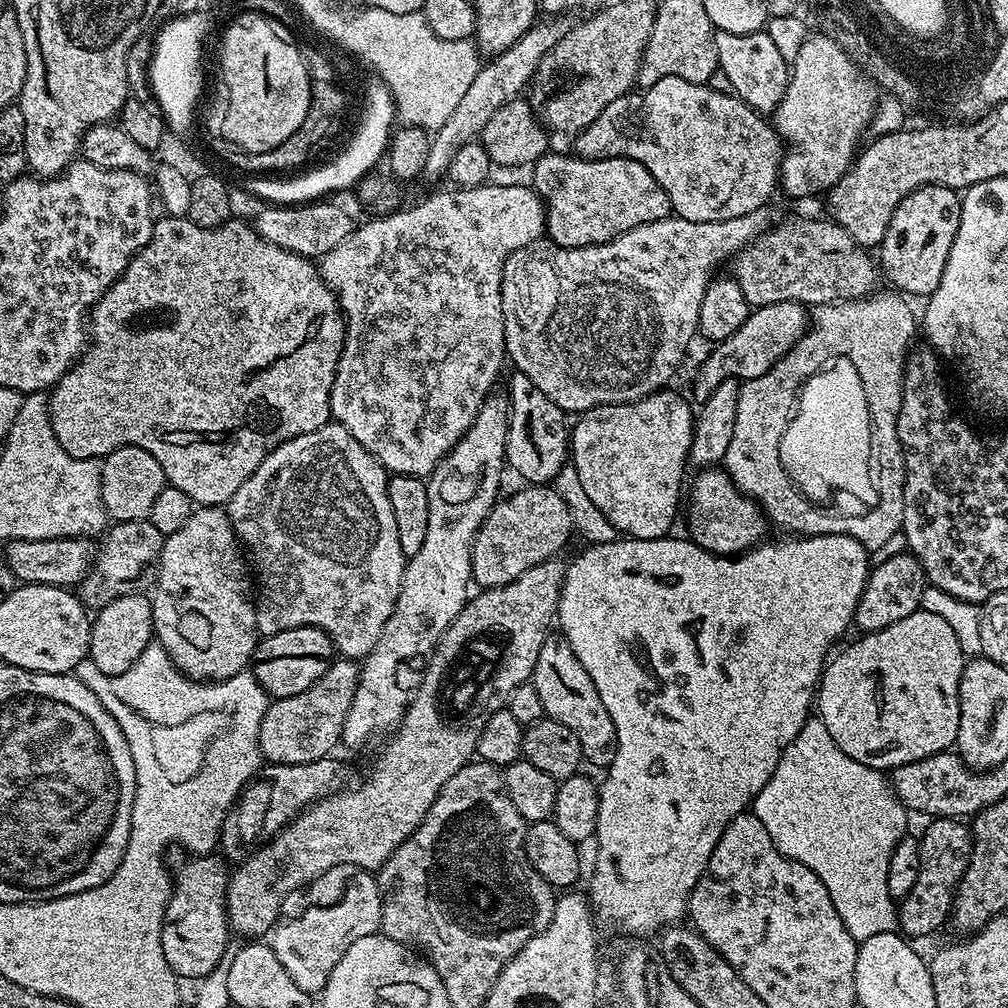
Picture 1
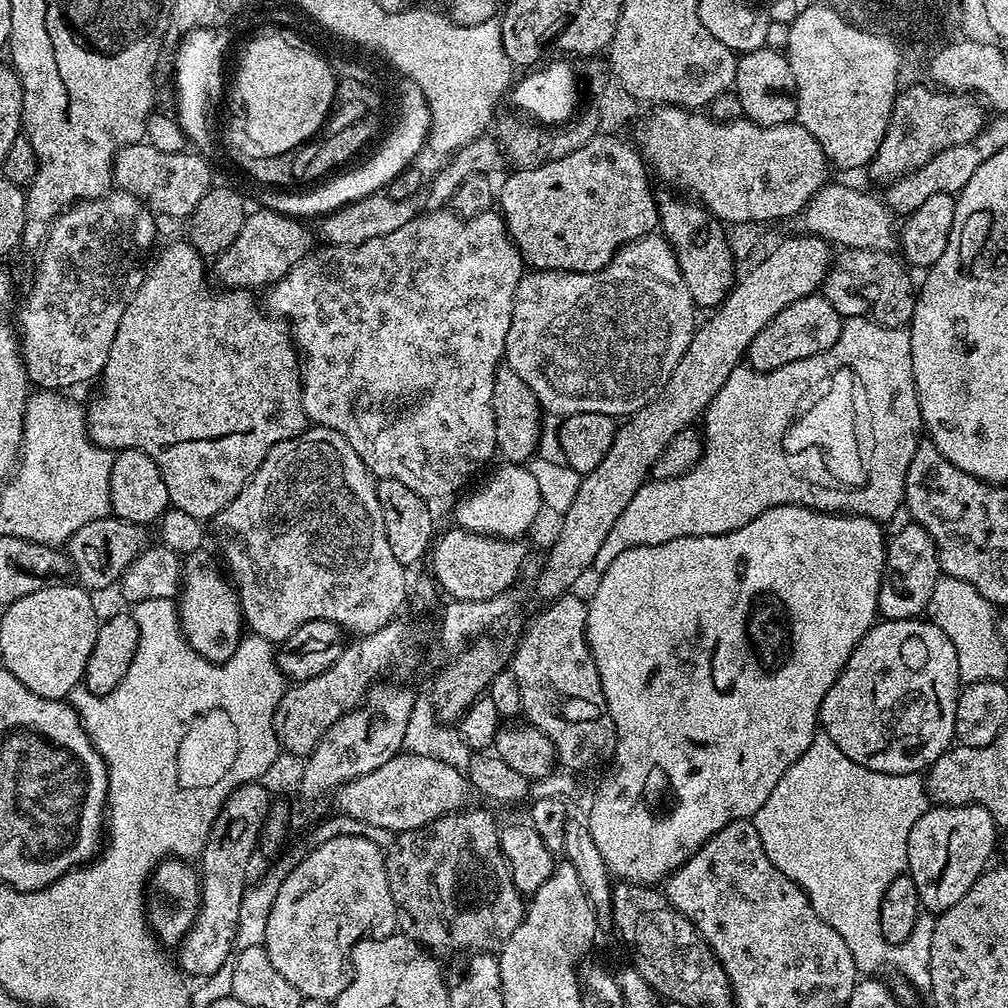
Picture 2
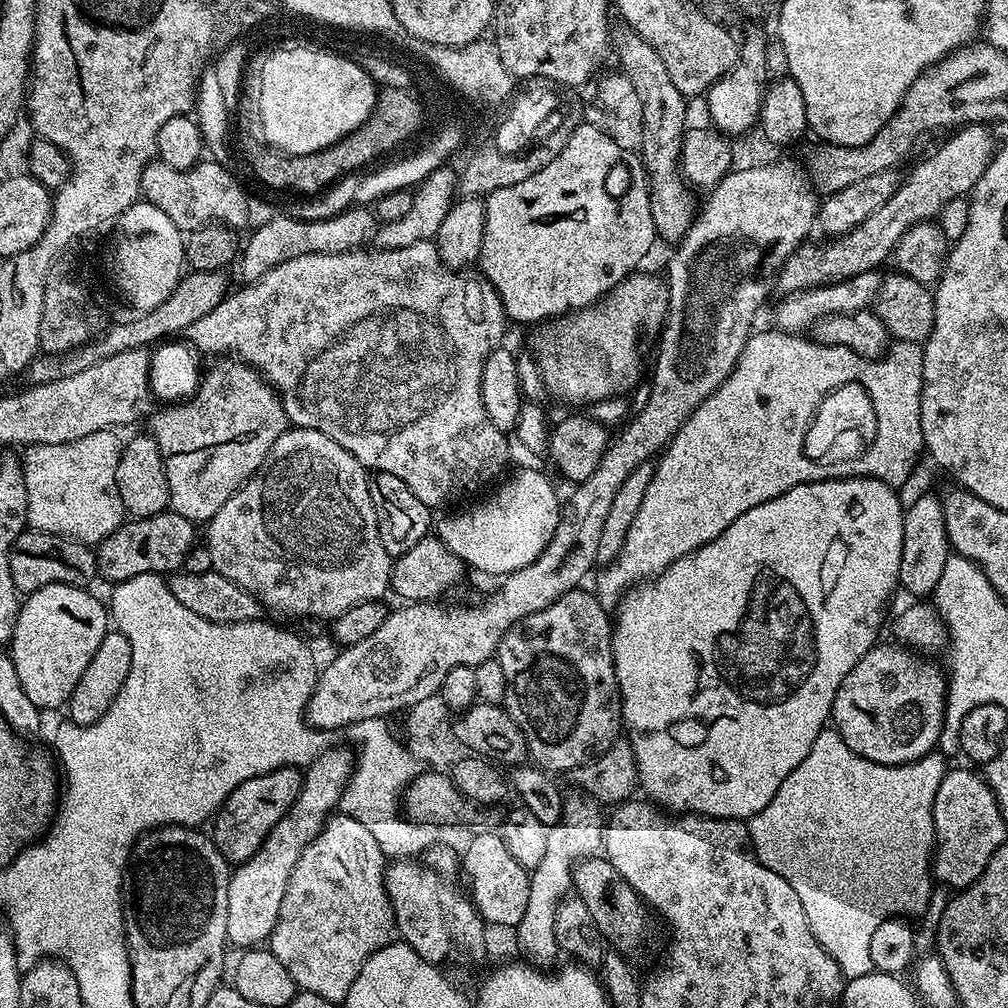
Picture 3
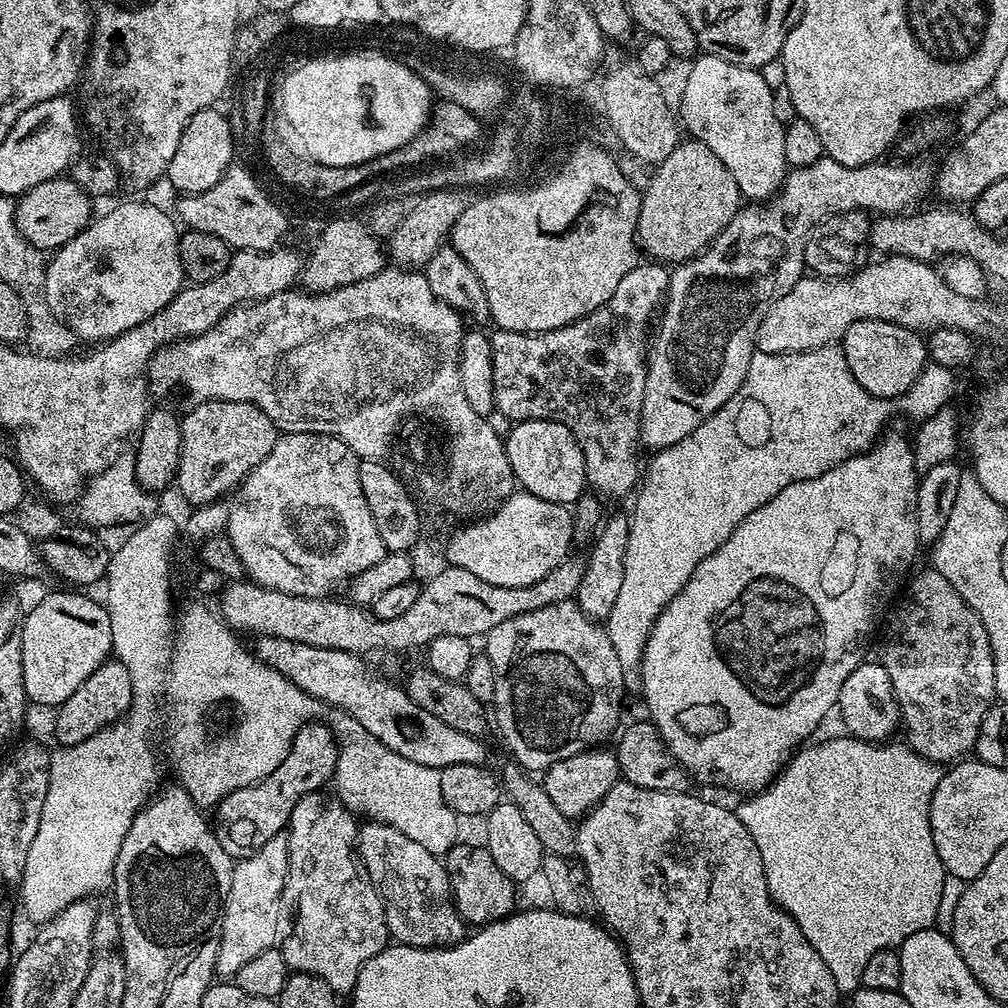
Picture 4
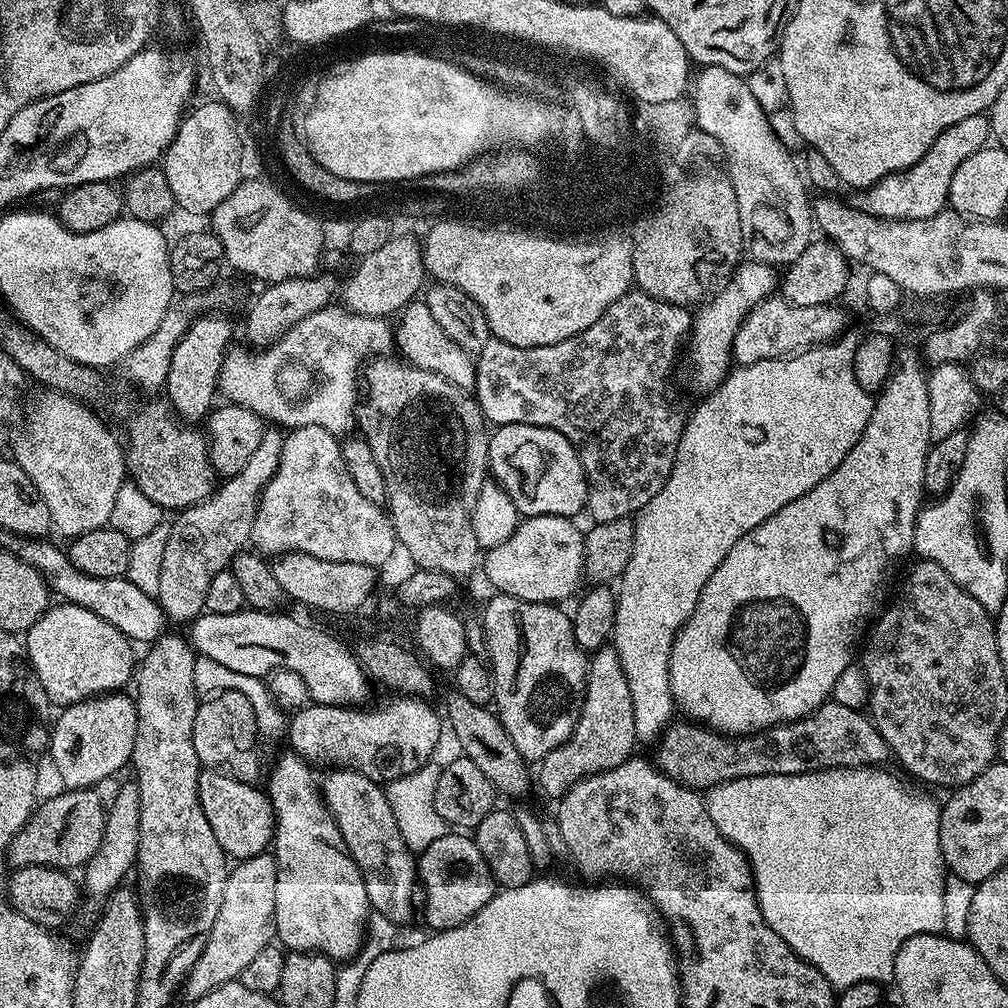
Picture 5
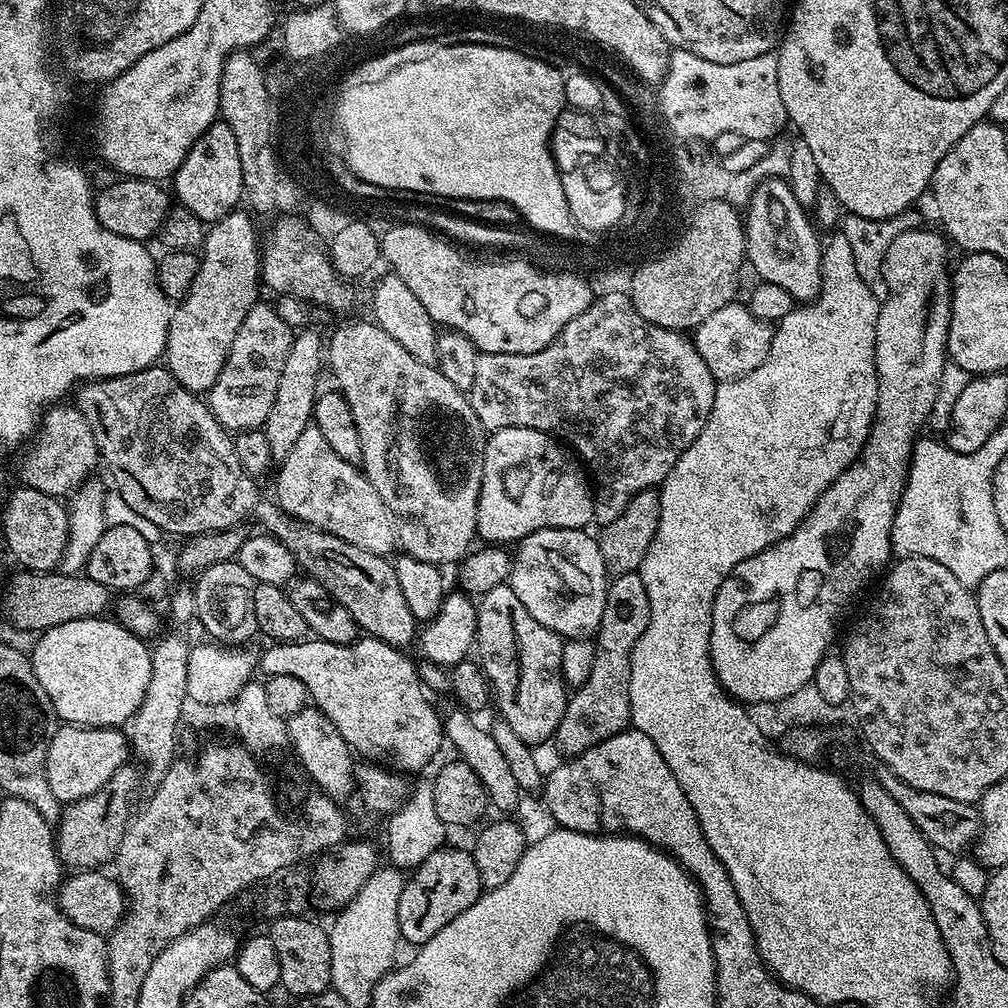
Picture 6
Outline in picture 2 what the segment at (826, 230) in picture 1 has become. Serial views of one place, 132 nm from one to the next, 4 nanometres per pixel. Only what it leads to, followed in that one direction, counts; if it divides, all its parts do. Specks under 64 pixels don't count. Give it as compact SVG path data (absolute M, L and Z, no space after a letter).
M869 248L841 251L829 268L827 278L824 279L822 294L831 302L834 310L838 310L841 318L862 316L866 320L875 320L877 324L885 324L887 328L903 328L911 325L918 288L915 283L912 285L912 276L907 272L909 269L899 259L896 261L896 258L895 255L875 252Z

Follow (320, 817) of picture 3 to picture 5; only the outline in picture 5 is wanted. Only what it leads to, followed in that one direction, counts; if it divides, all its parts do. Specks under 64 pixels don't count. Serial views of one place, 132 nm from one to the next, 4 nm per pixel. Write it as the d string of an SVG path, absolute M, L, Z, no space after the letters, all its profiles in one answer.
M265 850L248 860L241 860L229 871L226 878L226 890L222 890L222 906L218 910L218 918L214 918L214 926L203 937L204 949L200 957L192 964L188 972L188 981L184 984L185 1001L191 1002L210 994L223 984L239 981L242 969L267 946L273 943L276 935L276 919L274 918L274 882L276 881L276 857Z

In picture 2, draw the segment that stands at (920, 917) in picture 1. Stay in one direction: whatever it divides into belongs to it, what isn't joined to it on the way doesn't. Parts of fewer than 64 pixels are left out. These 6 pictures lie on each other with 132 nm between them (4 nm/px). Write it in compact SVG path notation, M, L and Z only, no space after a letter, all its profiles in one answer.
M977 804L932 806L910 826L907 875L918 886L921 909L945 912L989 867L998 829L990 810Z

